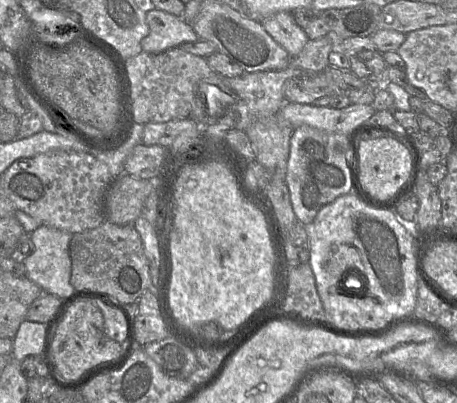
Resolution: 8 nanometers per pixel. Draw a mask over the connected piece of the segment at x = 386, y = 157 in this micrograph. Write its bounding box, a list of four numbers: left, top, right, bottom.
[358,136,412,199]

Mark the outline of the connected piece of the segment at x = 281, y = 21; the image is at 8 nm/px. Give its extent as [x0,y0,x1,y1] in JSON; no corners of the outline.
[260,11,309,56]

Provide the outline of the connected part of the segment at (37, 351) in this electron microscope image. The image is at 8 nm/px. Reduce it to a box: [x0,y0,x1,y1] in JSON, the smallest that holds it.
[12,320,45,361]

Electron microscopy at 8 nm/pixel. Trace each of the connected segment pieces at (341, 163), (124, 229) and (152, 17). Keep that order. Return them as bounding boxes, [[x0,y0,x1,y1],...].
[[286,125,353,223],[69,220,152,304],[141,8,199,53]]

